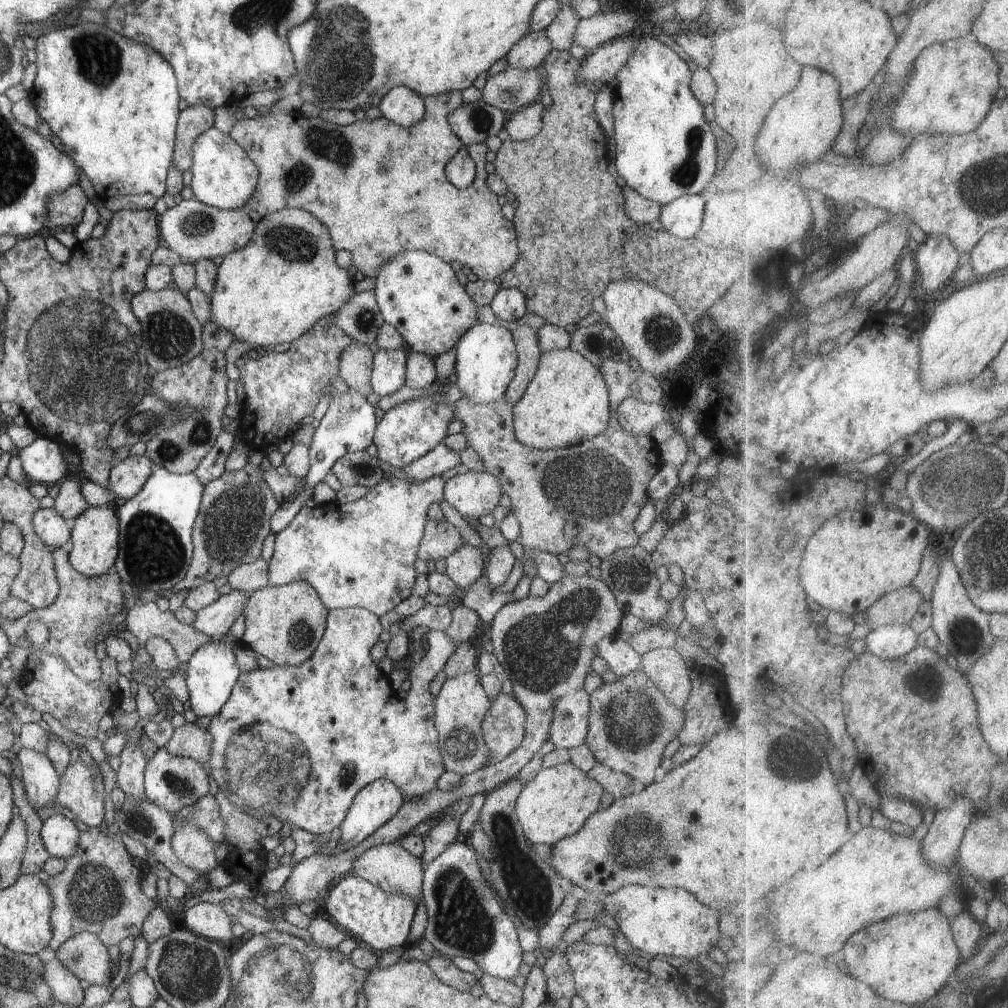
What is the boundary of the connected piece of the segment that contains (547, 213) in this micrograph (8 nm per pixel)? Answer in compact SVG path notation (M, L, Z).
M554 48L544 57L542 64L545 65L553 104L544 113L542 130L534 138L522 142L513 141L508 136L492 162L494 174L518 200L511 221L517 234L519 257L512 268L501 274L501 286L519 290L525 296L527 312L564 329L572 324L580 324L592 312L592 300L603 295L608 283L632 276L638 281L652 283L658 290L671 296L689 325L697 328L706 310L736 282L734 264L738 262L738 252L714 250L702 246L694 238L679 239L664 230L652 230L647 224L634 222L625 213L622 184L612 171L611 151L608 150L611 145L594 112L596 93L604 83L580 83L575 78L580 63L583 60L575 59L569 51L557 51Z

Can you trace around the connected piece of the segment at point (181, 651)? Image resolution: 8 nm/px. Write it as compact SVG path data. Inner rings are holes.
M125 593L124 596L126 596L126 602L124 602L124 608L126 608L125 629L130 630L136 638L139 638L141 646L142 643L145 643L150 637L162 637L166 639L175 650L180 663L186 664L190 660L190 657L197 651L197 648L200 648L200 645L209 643L213 640L222 641L225 638L225 636L208 636L196 630L194 625L180 622L171 611L162 612L162 610L158 609L155 602L151 601L143 604L134 600L129 593Z

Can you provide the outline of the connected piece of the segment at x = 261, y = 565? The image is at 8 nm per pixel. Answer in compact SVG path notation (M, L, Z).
M260 556L258 560L241 564L227 574L227 583L233 589L240 589L251 595L269 584L268 569L268 563Z

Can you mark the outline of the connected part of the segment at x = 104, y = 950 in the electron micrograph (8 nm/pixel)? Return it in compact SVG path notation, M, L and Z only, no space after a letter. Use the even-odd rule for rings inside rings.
M94 933L75 934L57 948L55 957L83 983L102 986L112 978L108 947Z

